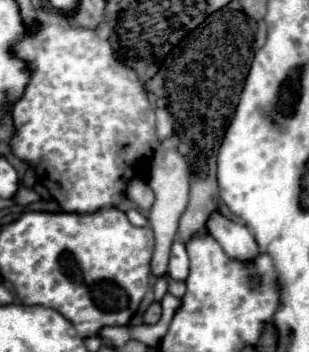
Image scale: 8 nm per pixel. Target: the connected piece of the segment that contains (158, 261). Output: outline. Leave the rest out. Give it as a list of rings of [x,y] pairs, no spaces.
[[[176,137],[162,141],[162,145],[152,155],[150,167],[148,167],[148,183],[150,183],[152,191],[156,193],[156,201],[154,201],[154,205],[150,207],[150,213],[148,213],[148,221],[150,221],[150,227],[154,229],[154,237],[156,237],[156,247],[154,247],[154,255],[152,255],[152,261],[150,261],[152,275],[156,275],[156,277],[166,275],[170,247],[172,247],[174,235],[178,231],[178,219],[188,205],[188,185],[190,185],[188,163],[176,151],[176,143],[178,143]]]

